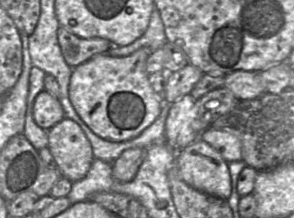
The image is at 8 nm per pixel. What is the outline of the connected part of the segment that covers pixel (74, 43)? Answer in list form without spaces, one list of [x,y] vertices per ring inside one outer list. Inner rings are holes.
[[[63,26],[57,30],[58,43],[65,62],[72,68],[98,54],[105,54],[112,44],[105,38],[81,38]]]

